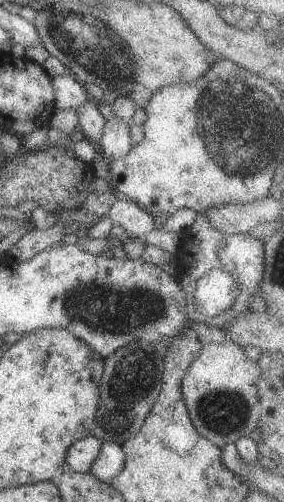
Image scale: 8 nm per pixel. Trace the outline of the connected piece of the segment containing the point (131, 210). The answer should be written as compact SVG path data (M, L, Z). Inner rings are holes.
M113 197L113 204L107 211L107 216L113 225L120 225L123 230L142 239L147 233L154 230L154 220L151 214L140 209L130 201L120 201Z

